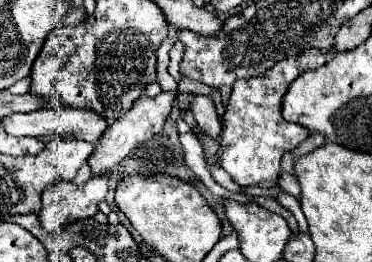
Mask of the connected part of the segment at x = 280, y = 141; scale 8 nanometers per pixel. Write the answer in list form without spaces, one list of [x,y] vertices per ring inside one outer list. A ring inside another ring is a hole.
[[[307,49],[301,55],[283,59],[261,77],[241,79],[233,85],[227,113],[223,117],[219,163],[233,177],[237,185],[257,185],[265,189],[271,189],[273,185],[277,185],[277,179],[281,175],[283,153],[297,147],[309,135],[309,129],[305,129],[303,125],[289,123],[283,119],[281,115],[283,95],[301,73],[309,69],[317,69],[325,63],[327,59],[321,51]]]

